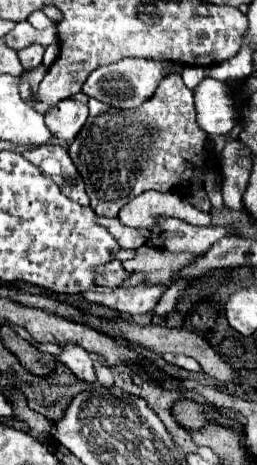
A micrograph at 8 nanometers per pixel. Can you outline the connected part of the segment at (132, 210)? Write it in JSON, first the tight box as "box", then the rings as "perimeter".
{"box":[118,192,210,228],"perimeter":[[[142,192],[132,198],[118,214],[124,226],[148,228],[152,224],[152,216],[176,216],[180,220],[188,220],[190,224],[210,224],[210,214],[196,210],[184,196],[174,192]]]}

